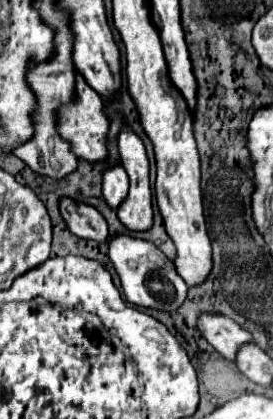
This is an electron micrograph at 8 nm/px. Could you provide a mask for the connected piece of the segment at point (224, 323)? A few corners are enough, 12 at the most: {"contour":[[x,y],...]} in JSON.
{"contour":[[201,313],[201,337],[229,361],[247,329],[229,317]]}

